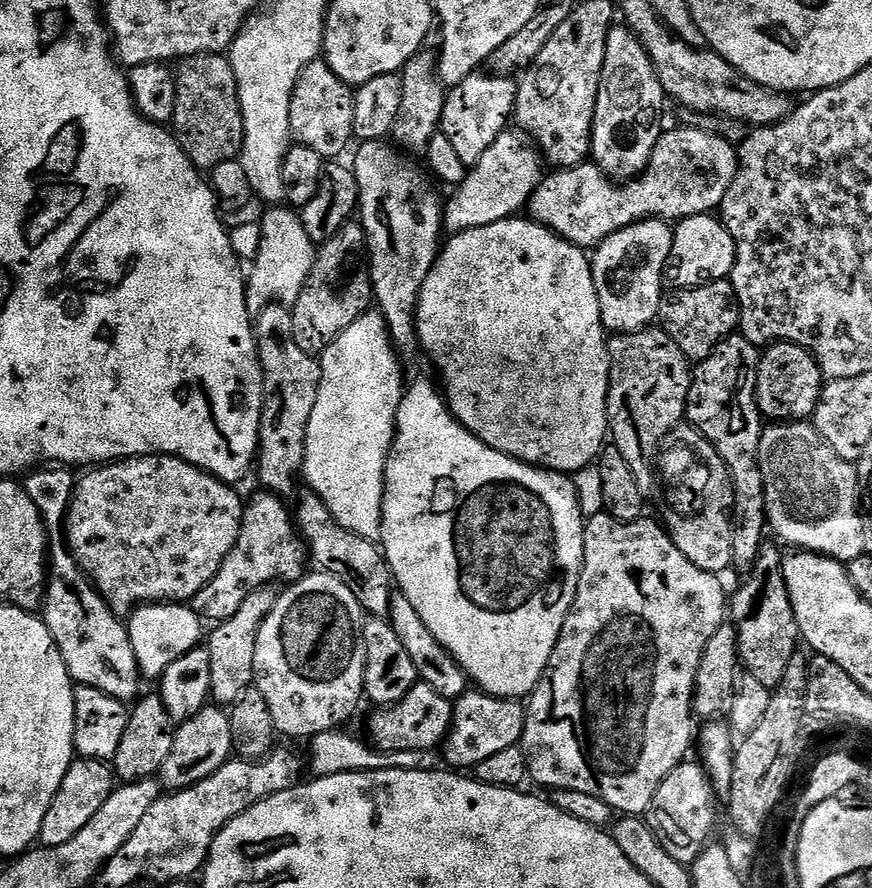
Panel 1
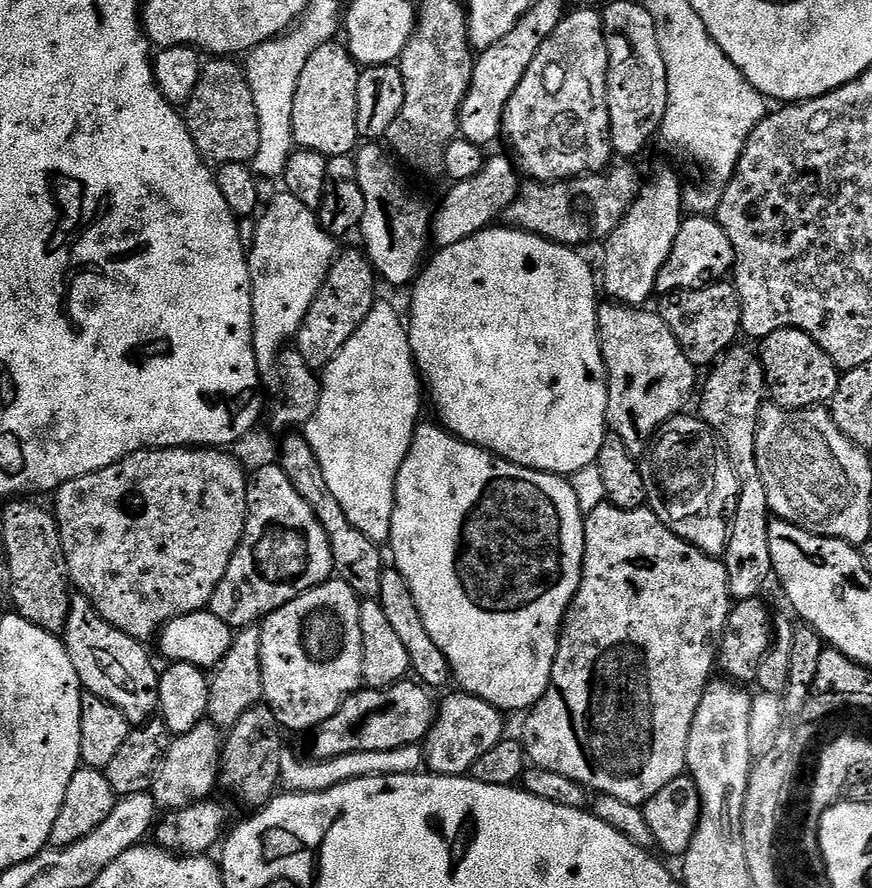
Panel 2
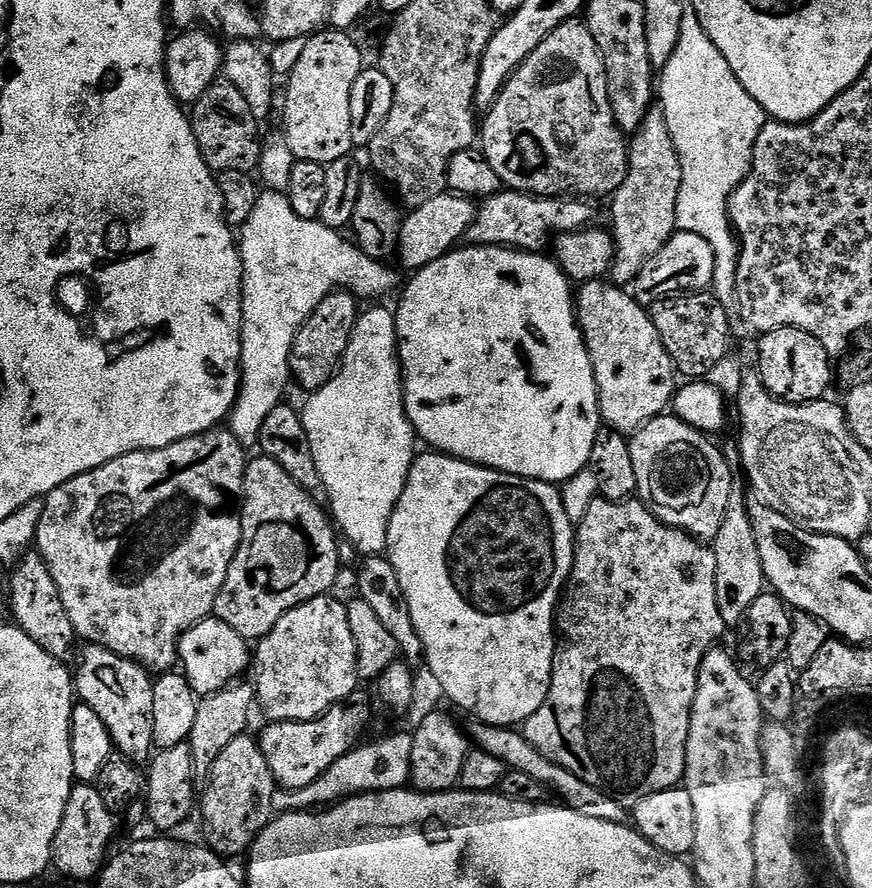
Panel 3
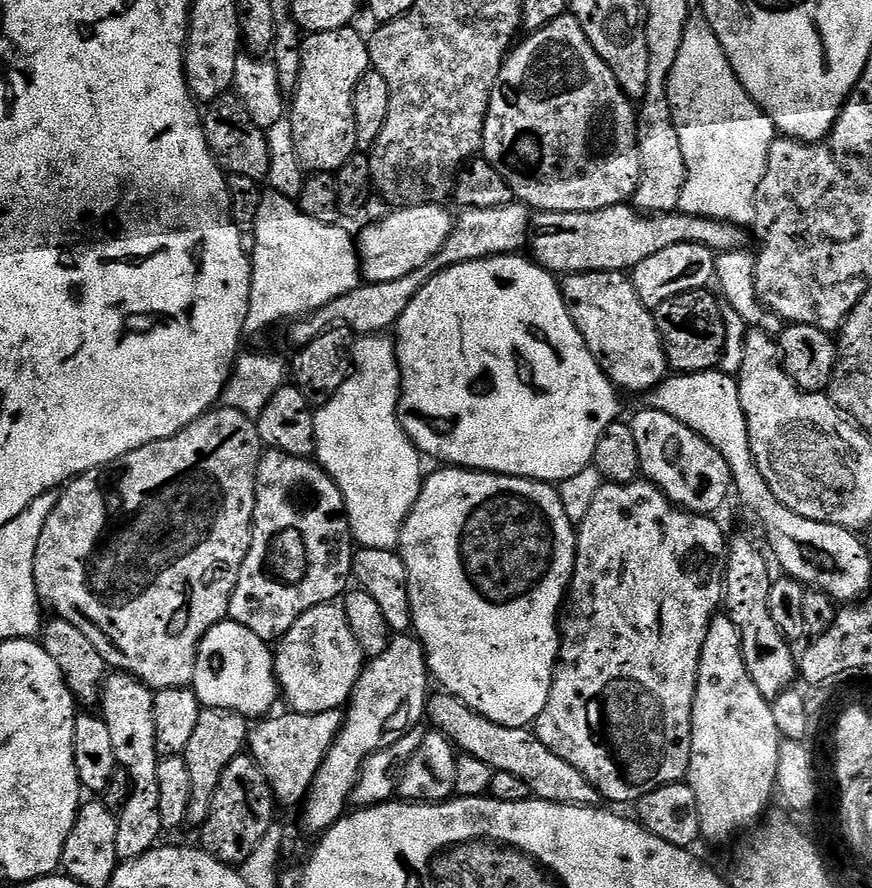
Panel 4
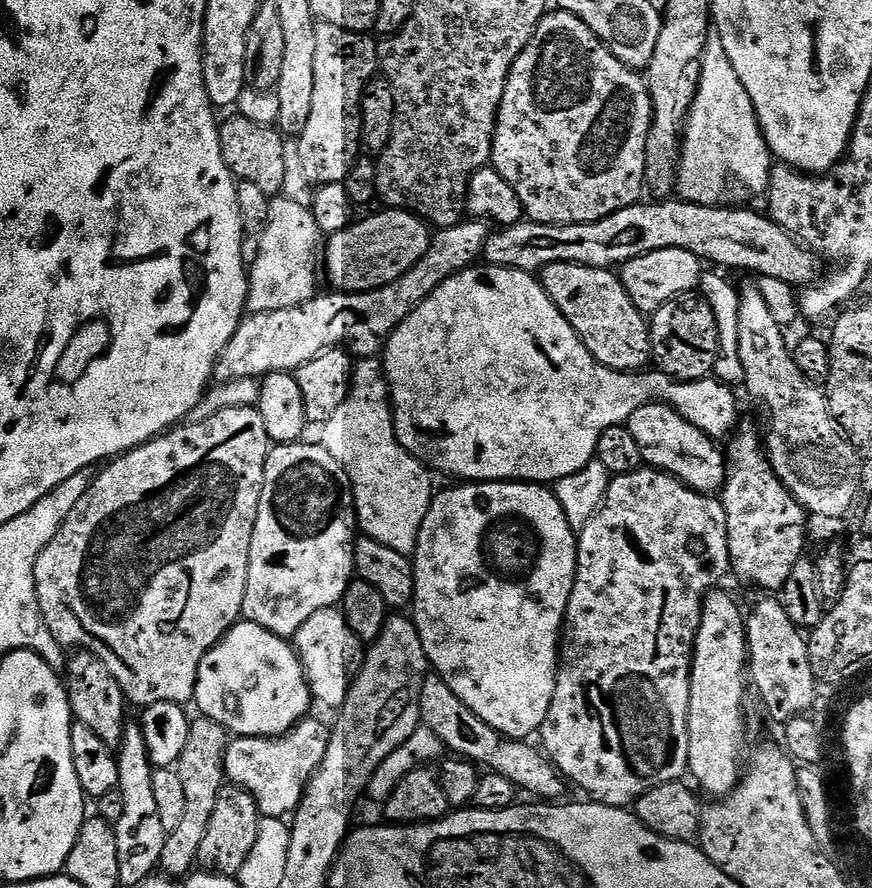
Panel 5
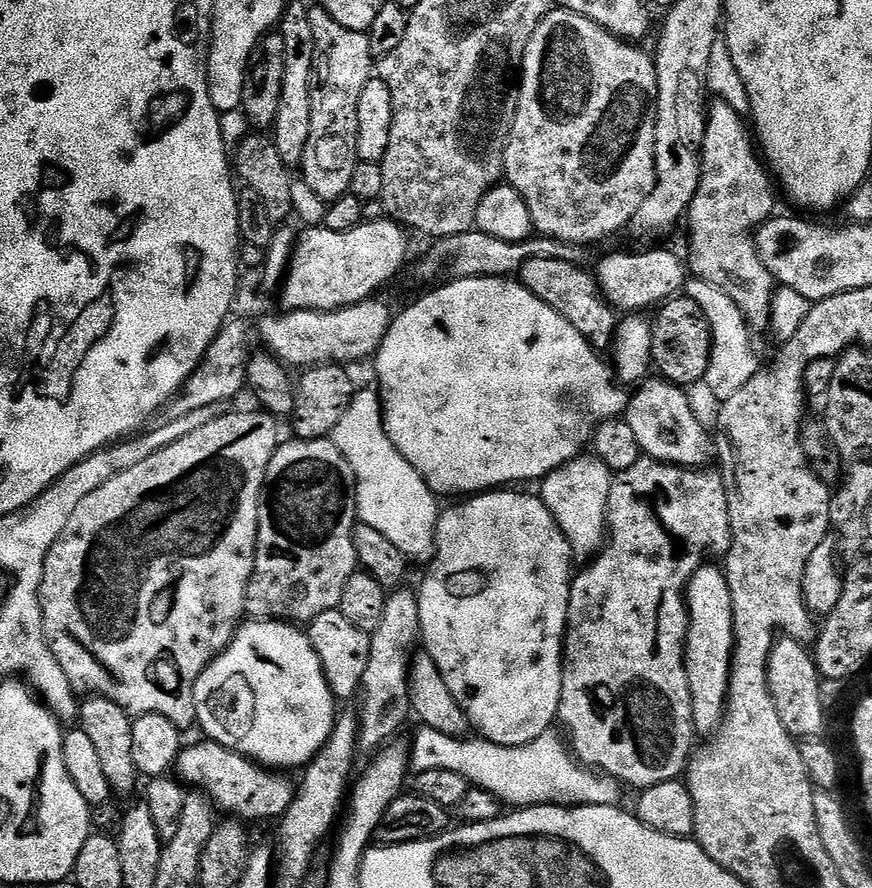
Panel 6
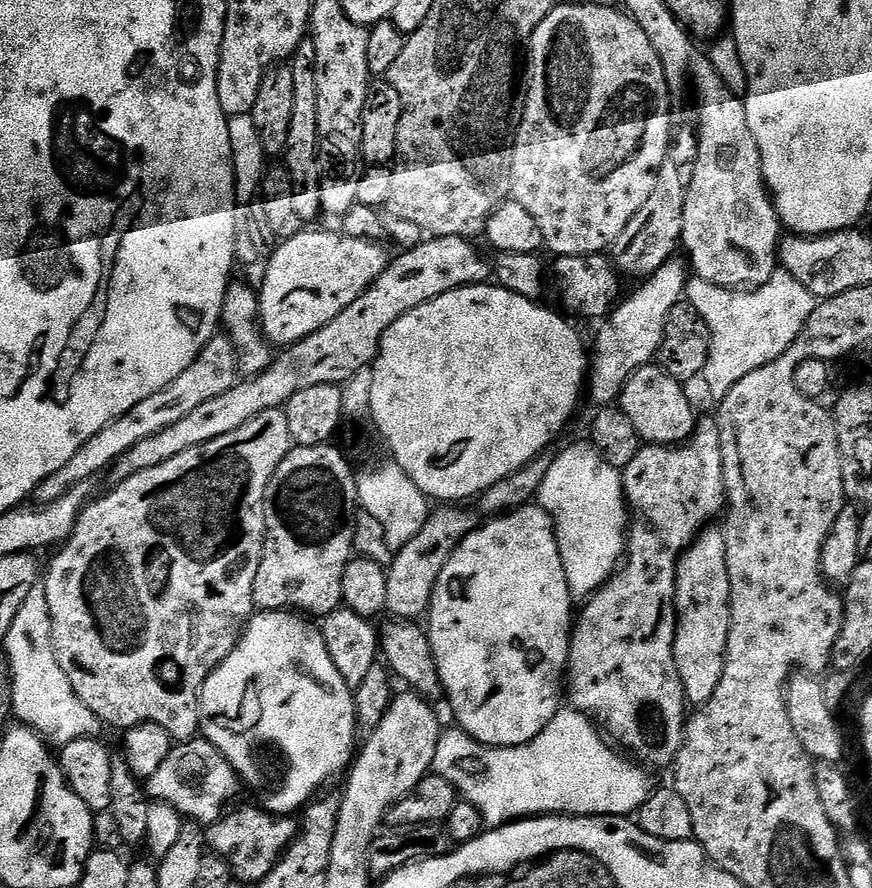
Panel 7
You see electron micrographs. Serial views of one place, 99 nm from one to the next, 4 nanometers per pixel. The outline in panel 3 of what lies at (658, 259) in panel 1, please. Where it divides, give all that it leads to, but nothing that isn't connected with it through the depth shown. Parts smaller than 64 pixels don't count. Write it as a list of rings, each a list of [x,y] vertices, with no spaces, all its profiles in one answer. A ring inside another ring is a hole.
[[[659,106],[648,109],[638,131],[631,133],[628,146],[628,176],[610,197],[612,224],[610,231],[616,241],[616,257],[612,260],[610,280],[614,284],[628,286],[662,246],[677,231],[676,211],[678,190],[682,187],[682,166],[678,162],[678,150],[674,150],[674,138],[666,126],[664,111]]]

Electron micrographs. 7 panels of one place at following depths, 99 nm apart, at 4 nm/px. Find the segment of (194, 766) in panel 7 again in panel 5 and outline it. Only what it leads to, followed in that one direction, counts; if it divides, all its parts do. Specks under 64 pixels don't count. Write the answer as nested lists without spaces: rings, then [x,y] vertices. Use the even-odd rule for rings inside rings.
[[[312,719],[301,720],[285,736],[238,736],[229,739],[224,775],[235,787],[244,788],[251,794],[261,816],[291,817],[322,758],[326,758],[329,725]]]

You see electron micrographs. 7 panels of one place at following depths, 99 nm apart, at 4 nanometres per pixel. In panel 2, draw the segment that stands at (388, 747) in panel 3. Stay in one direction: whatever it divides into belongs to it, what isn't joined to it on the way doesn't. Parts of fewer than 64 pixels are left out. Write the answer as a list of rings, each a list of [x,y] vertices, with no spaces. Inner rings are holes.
[[[417,745],[402,746],[398,750],[382,750],[381,752],[351,752],[338,758],[317,760],[299,756],[296,752],[281,751],[278,758],[280,771],[279,787],[289,792],[325,792],[342,782],[350,782],[367,776],[389,776],[390,774],[419,773],[424,762],[423,751]]]

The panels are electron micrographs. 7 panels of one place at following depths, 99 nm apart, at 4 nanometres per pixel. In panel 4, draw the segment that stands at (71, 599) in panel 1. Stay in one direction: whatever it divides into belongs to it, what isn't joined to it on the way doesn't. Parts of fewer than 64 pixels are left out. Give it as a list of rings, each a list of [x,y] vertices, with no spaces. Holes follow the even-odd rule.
[[[127,670],[113,671],[104,681],[100,708],[106,726],[110,726],[110,738],[114,742],[114,758],[117,765],[132,779],[132,793],[124,809],[118,813],[118,854],[120,860],[133,860],[146,854],[161,843],[160,835],[165,831],[158,814],[158,766],[161,757],[156,752],[154,734],[154,692]]]

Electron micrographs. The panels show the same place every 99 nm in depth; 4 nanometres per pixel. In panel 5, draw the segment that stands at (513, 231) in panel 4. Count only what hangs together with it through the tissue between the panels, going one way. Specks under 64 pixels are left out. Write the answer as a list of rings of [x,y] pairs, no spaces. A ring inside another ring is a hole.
[[[465,218],[460,223],[449,228],[439,229],[431,237],[426,254],[408,271],[402,274],[394,282],[390,282],[384,288],[375,288],[369,292],[341,292],[328,290],[328,293],[317,294],[313,300],[307,300],[294,306],[286,306],[282,310],[270,310],[269,312],[254,312],[245,315],[244,319],[236,325],[234,338],[226,342],[226,346],[220,349],[218,362],[214,365],[214,380],[217,384],[234,382],[238,378],[263,378],[271,372],[295,373],[297,368],[306,366],[318,354],[328,351],[329,348],[349,346],[350,352],[356,358],[376,358],[383,353],[388,339],[392,337],[392,331],[397,328],[410,313],[419,306],[442,282],[446,282],[451,276],[456,276],[471,268],[484,255],[484,247],[490,235],[490,228],[485,221],[475,218]]]

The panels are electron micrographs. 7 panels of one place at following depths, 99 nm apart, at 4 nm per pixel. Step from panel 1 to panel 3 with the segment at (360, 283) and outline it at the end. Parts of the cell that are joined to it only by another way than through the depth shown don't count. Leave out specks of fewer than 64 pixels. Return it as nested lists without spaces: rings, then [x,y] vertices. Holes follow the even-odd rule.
[[[334,290],[314,310],[314,314],[300,327],[294,338],[290,354],[292,380],[305,388],[305,393],[318,391],[340,369],[346,346],[350,346],[350,334],[362,311],[357,297],[347,290]]]

